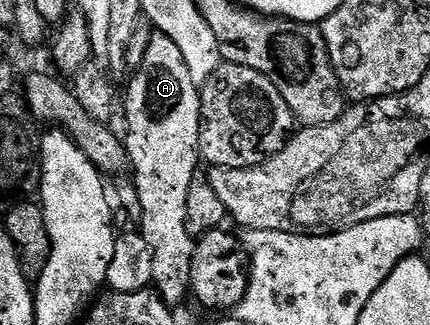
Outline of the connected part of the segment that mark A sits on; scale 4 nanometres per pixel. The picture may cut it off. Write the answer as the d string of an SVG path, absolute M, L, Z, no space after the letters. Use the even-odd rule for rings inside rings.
M154 33L150 44L143 53L141 67L132 72L133 80L129 88L123 91L123 119L129 132L123 135L128 166L133 167L131 182L137 188L142 217L139 232L145 239L152 253L151 273L152 286L162 302L170 309L184 301L190 294L189 278L193 264L194 236L187 233L187 189L191 189L193 176L198 174L199 167L199 133L201 132L201 93L199 84L191 81L191 73L183 61L183 53L175 49L175 41L163 33Z

